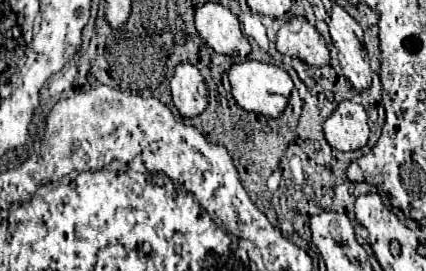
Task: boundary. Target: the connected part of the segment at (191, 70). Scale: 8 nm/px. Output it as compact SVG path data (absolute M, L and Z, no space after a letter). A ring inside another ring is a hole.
M183 62L175 68L171 78L171 98L185 118L195 118L207 108L207 86L193 64Z

